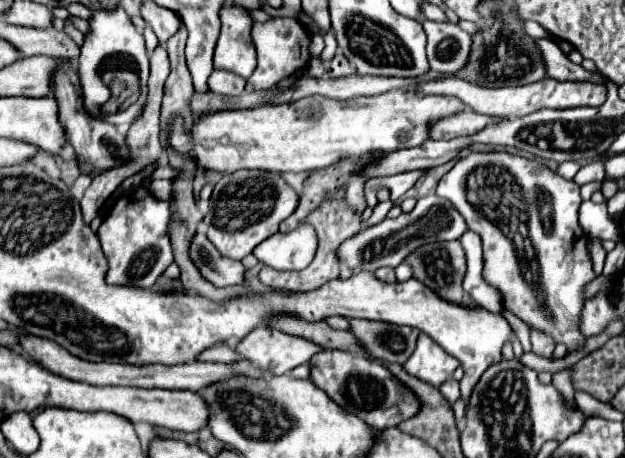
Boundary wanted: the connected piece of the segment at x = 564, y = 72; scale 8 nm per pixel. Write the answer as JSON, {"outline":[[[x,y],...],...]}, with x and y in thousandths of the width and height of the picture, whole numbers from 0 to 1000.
{"outline":[[[858,85],[858,103],[864,107],[870,146],[874,146],[874,164],[883,172],[896,172],[896,177],[954,177],[954,181],[966,181],[966,164],[950,159],[944,164],[938,151],[931,151],[931,142],[918,142],[912,138],[912,129],[896,111],[893,94],[886,94],[886,85]]]}

